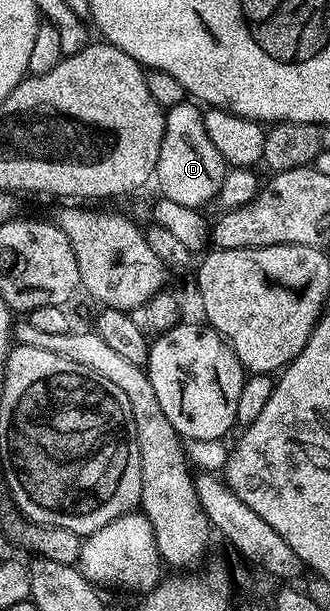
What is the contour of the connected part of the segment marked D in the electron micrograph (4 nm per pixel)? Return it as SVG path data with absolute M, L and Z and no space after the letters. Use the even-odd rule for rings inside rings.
M189 100L165 110L164 135L160 143L160 159L156 163L156 185L162 188L161 196L184 207L201 210L210 200L222 192L222 184L228 172L226 160L216 151L208 131L204 131L203 110Z

